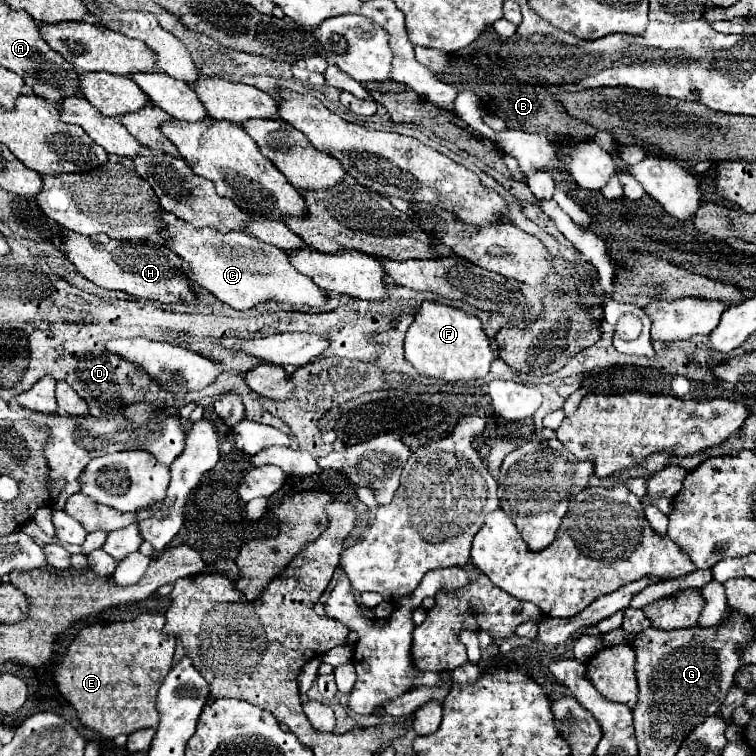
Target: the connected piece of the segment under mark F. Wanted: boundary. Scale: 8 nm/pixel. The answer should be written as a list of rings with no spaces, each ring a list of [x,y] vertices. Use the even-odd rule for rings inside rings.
[[[424,301],[414,315],[414,323],[406,333],[406,359],[418,373],[444,381],[480,379],[490,371],[490,363],[496,359],[496,351],[486,337],[482,323],[476,315],[462,309],[442,305],[436,301]]]

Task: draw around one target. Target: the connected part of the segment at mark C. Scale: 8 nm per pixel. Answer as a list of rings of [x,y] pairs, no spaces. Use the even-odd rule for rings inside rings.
[[[178,219],[178,223],[166,225],[164,231],[168,233],[168,241],[164,243],[164,247],[174,251],[180,259],[188,263],[188,279],[238,311],[248,311],[256,303],[268,299],[290,301],[296,305],[306,303],[312,307],[318,307],[326,301],[322,289],[316,287],[316,283],[306,279],[304,275],[300,275],[288,263],[286,251],[262,243],[258,237],[252,237],[244,231],[220,233],[212,227],[196,229],[182,219]]]

